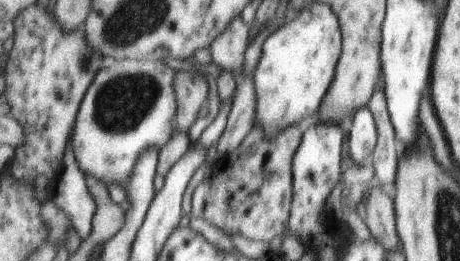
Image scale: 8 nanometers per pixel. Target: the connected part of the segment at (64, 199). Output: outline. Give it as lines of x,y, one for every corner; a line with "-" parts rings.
72,138
65,150
62,178
54,188
54,202
70,218
80,240
87,239
93,231
93,218
97,208
91,189
86,186
83,170
75,155

